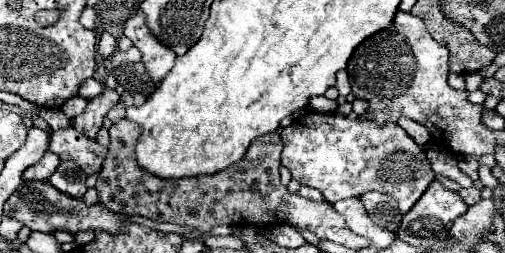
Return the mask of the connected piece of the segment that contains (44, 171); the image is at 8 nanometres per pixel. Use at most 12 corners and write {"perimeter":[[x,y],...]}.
{"perimeter":[[46,151],[24,179],[48,181],[60,165],[60,157]]}

